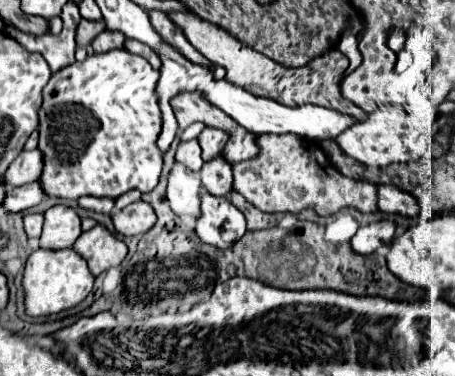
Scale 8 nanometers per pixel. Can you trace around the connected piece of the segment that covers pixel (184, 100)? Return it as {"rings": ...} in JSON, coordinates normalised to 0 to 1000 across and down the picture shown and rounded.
{"rings":[[[400,247],[374,269],[391,338],[409,343],[426,322],[448,322],[462,338],[488,332],[488,301],[448,269],[435,247]]]}

